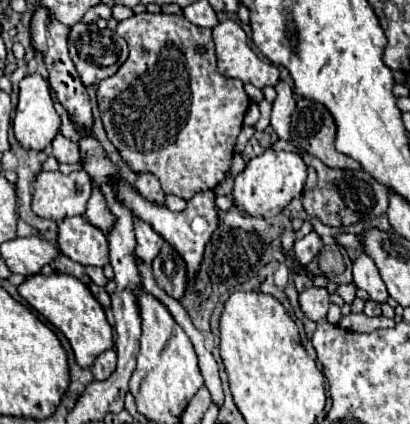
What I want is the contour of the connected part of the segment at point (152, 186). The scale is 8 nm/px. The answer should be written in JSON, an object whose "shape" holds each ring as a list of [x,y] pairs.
{"shape":[[[139,174],[137,182],[135,182],[135,188],[145,200],[149,200],[153,204],[159,204],[159,206],[165,206],[165,194],[161,190],[159,180],[153,174]]]}

